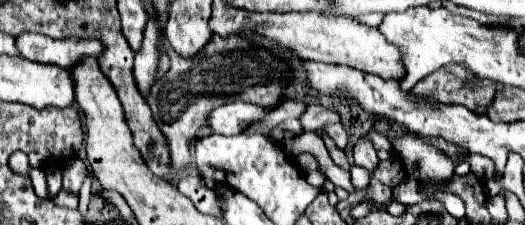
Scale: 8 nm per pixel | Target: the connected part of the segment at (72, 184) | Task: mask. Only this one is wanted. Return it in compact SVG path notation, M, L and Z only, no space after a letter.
M73 161L63 171L63 189L71 193L79 193L85 177L87 177L87 165L83 161Z

